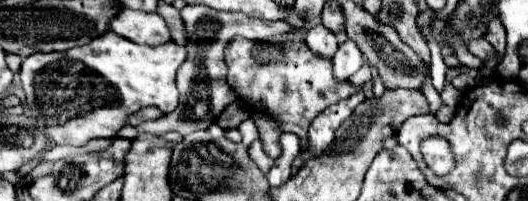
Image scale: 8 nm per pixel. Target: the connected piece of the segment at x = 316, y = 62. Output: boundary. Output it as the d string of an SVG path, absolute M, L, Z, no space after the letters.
M233 37L225 49L225 63L229 67L227 83L235 89L239 99L243 99L241 103L247 105L249 111L261 109L277 117L287 133L295 133L299 137L301 151L307 151L307 129L313 117L327 109L327 105L347 99L359 91L359 87L353 87L351 83L337 83L333 79L329 59L313 55L305 43L289 43L285 37L281 37L279 45L257 45L243 37Z

